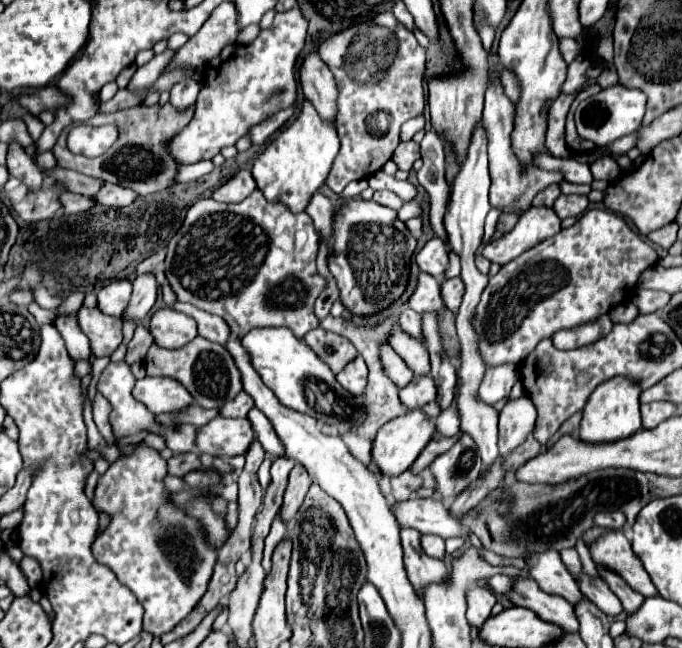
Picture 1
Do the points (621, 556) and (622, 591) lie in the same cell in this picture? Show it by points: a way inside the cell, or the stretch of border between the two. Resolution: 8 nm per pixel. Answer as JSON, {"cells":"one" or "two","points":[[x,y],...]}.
{"cells":"two","points":[[598,567],[603,567],[606,571],[615,572],[635,592],[640,592],[646,597]]}

